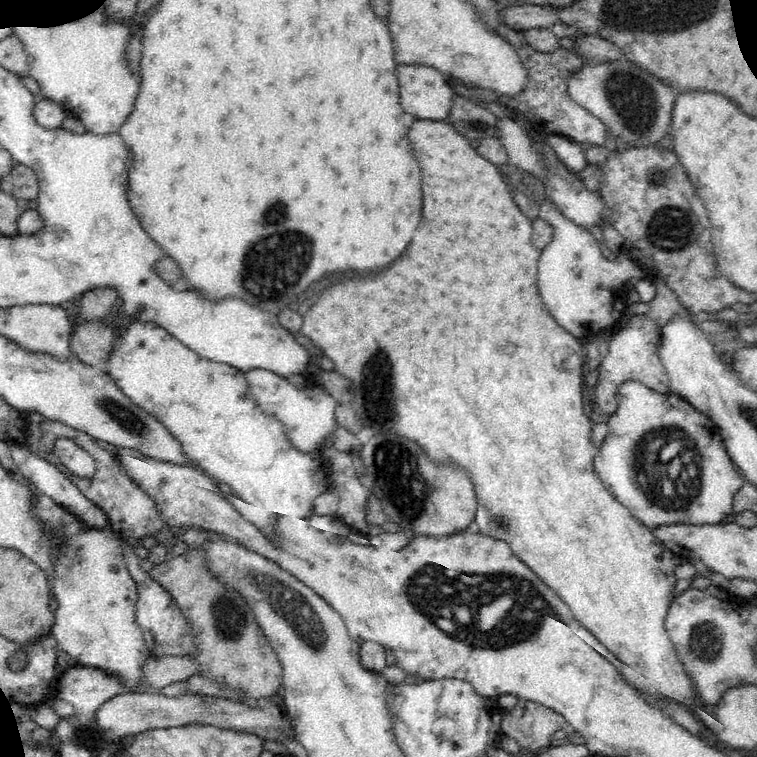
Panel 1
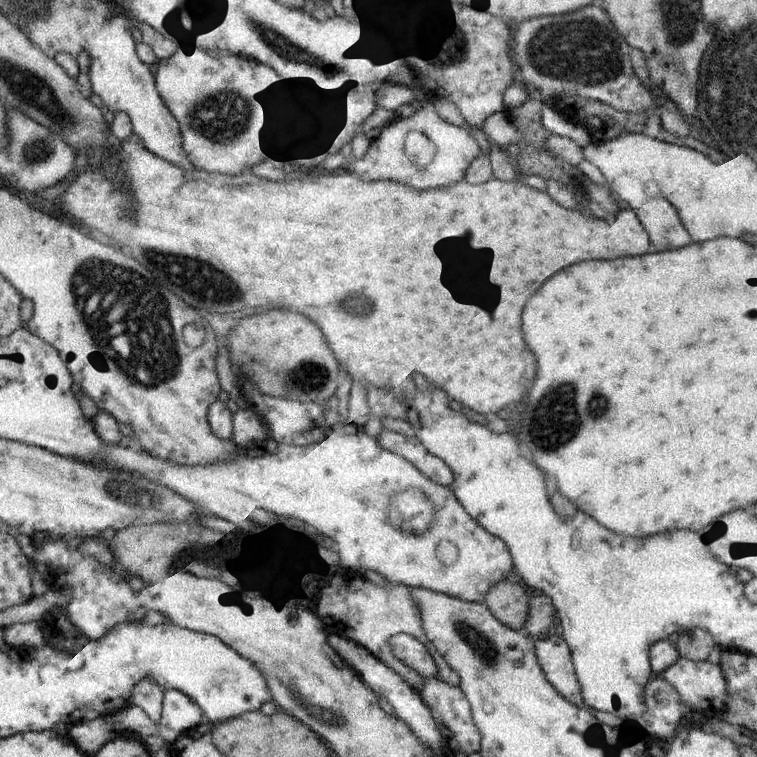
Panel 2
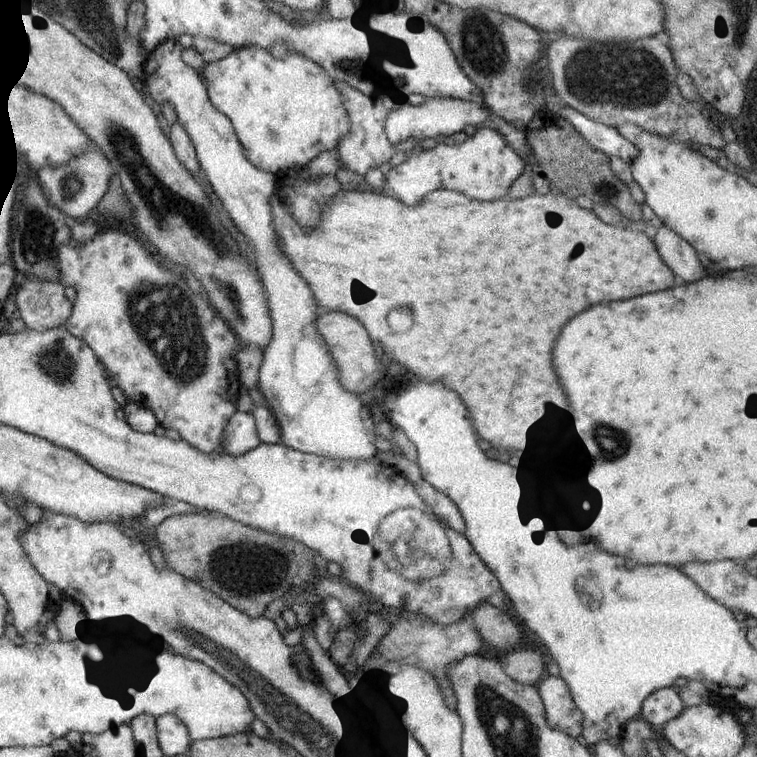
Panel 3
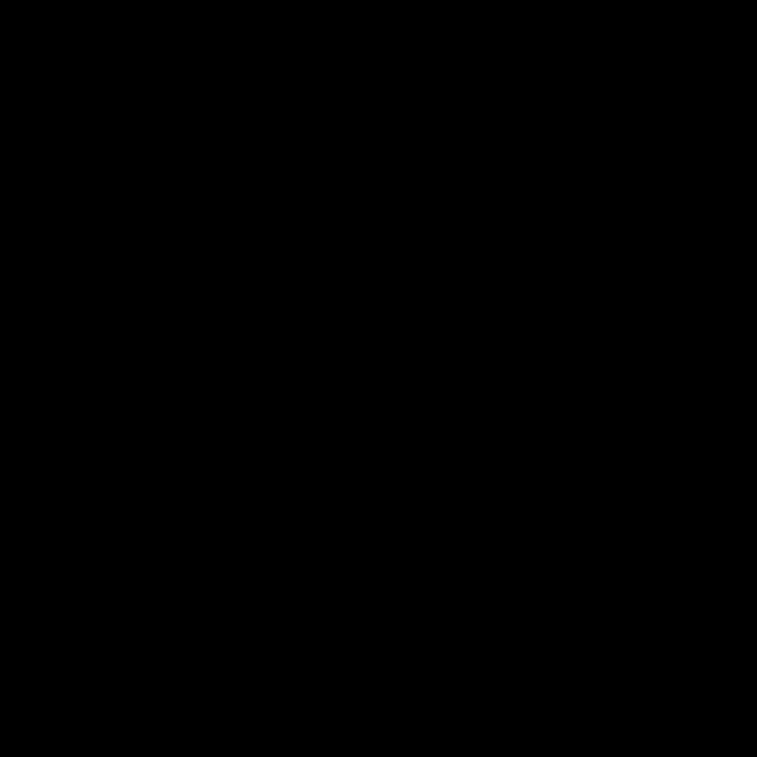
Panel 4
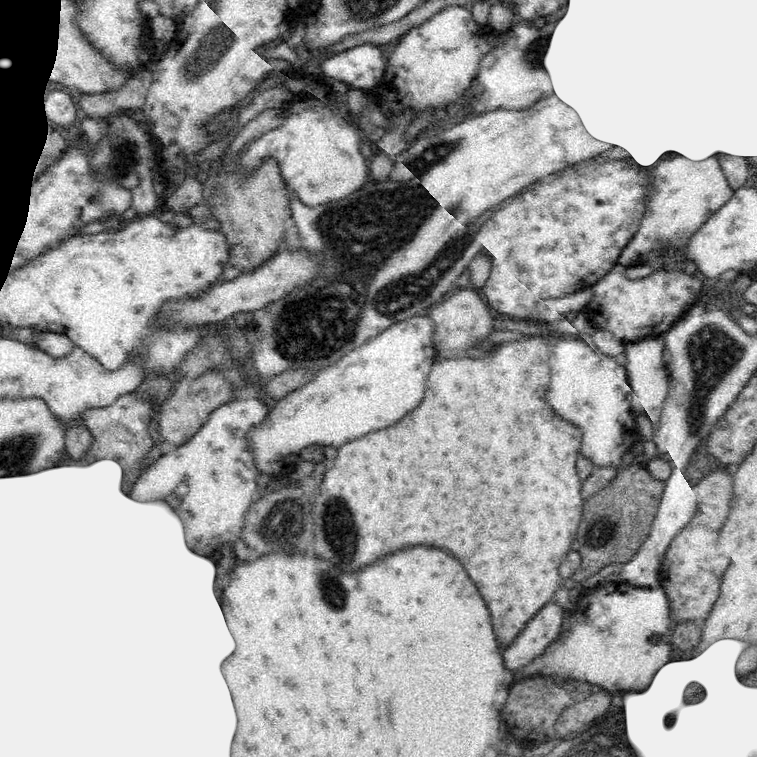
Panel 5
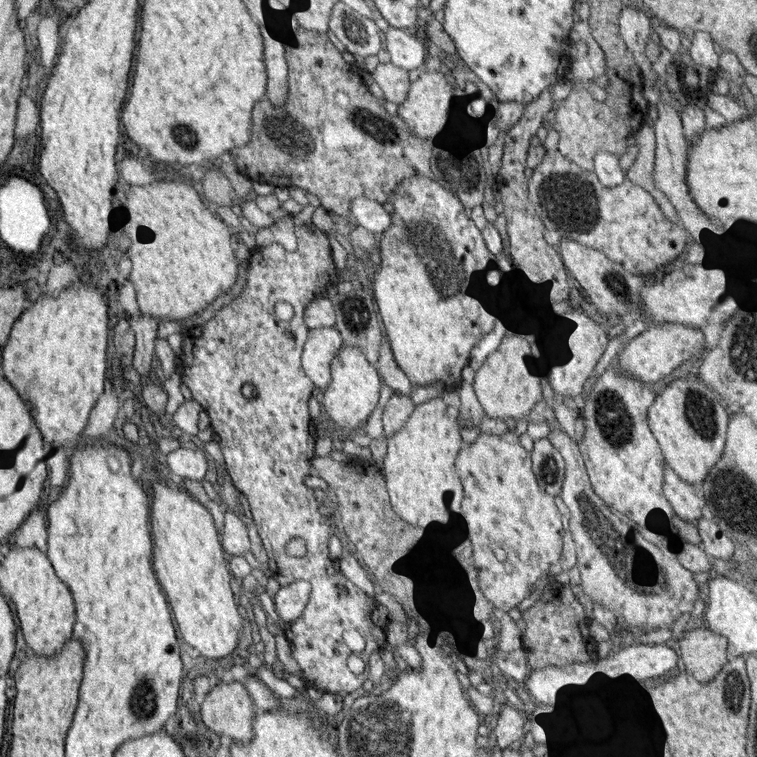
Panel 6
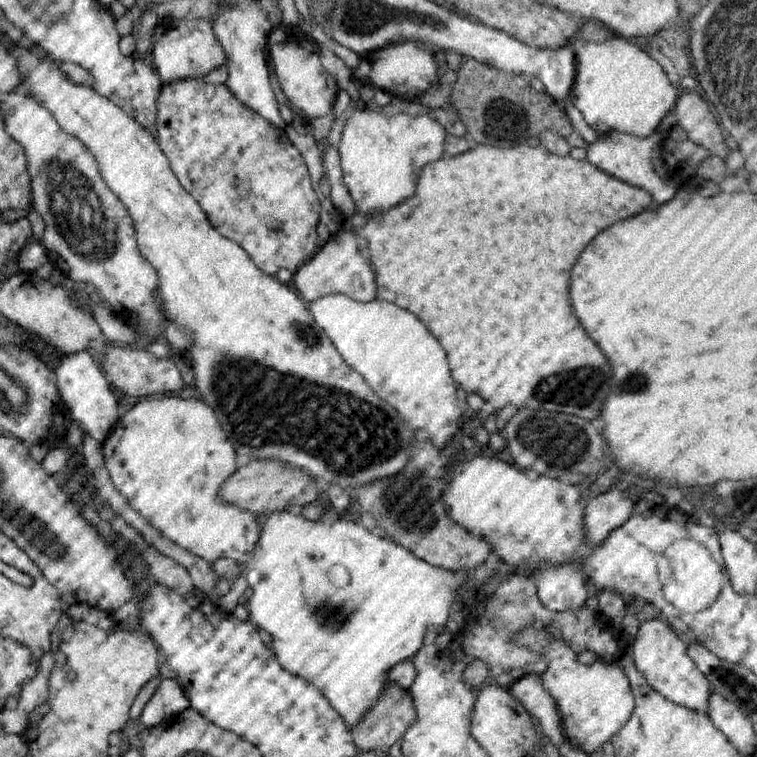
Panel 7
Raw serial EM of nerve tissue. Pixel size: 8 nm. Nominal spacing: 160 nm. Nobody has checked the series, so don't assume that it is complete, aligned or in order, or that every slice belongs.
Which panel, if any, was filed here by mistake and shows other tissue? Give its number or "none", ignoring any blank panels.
6

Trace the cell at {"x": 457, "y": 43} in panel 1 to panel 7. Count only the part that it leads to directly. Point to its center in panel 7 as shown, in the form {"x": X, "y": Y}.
{"x": 618, "y": 88}

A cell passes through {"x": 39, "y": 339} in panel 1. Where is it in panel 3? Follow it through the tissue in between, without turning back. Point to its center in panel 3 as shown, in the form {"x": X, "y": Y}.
{"x": 562, "y": 713}

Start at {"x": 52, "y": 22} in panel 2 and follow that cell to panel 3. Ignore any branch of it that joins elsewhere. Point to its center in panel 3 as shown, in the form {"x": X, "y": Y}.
{"x": 299, "y": 380}

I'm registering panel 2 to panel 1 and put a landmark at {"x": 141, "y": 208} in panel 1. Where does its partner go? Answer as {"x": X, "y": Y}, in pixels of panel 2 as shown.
{"x": 636, "y": 535}

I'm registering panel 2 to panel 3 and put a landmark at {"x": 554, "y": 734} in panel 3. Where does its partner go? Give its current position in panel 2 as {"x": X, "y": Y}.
{"x": 558, "y": 696}

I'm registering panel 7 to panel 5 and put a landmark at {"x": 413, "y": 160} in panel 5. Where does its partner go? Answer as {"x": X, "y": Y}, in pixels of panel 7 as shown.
{"x": 187, "y": 332}

